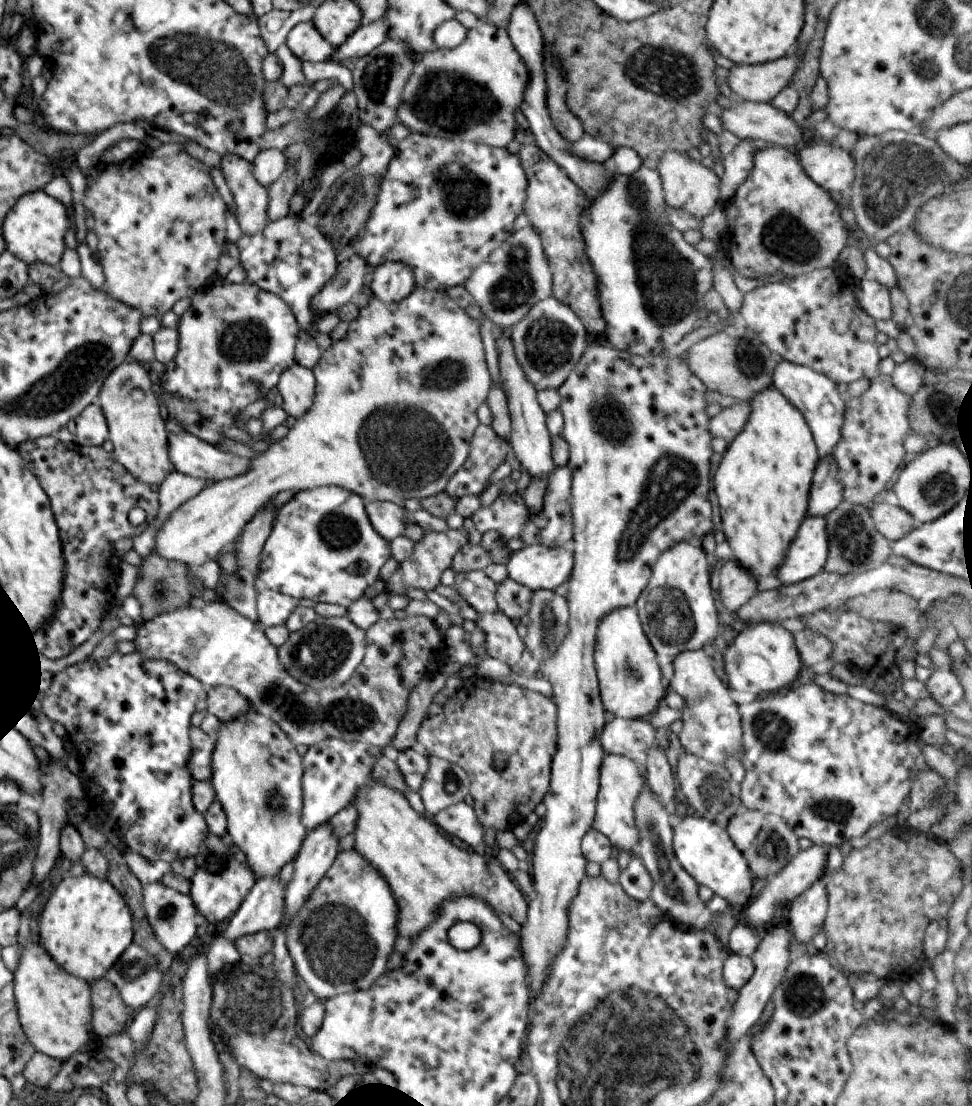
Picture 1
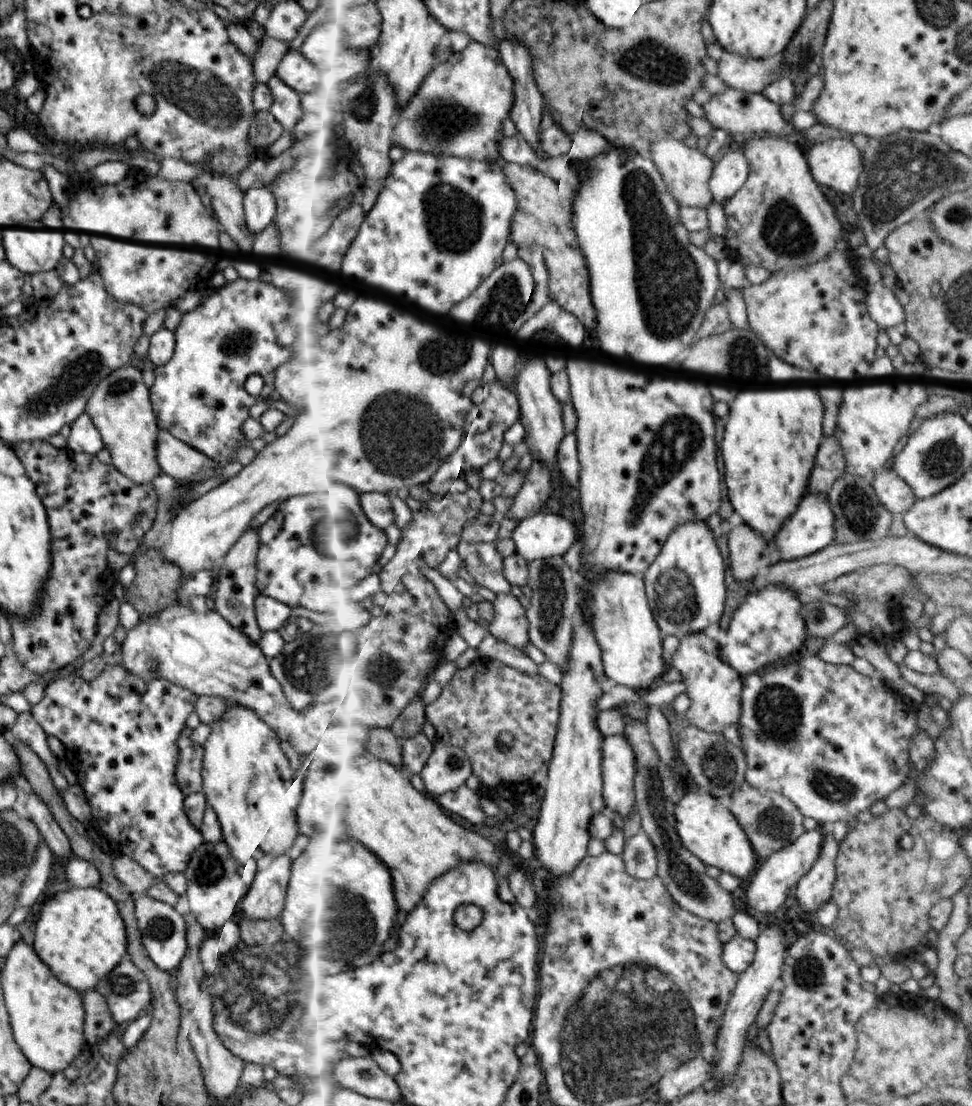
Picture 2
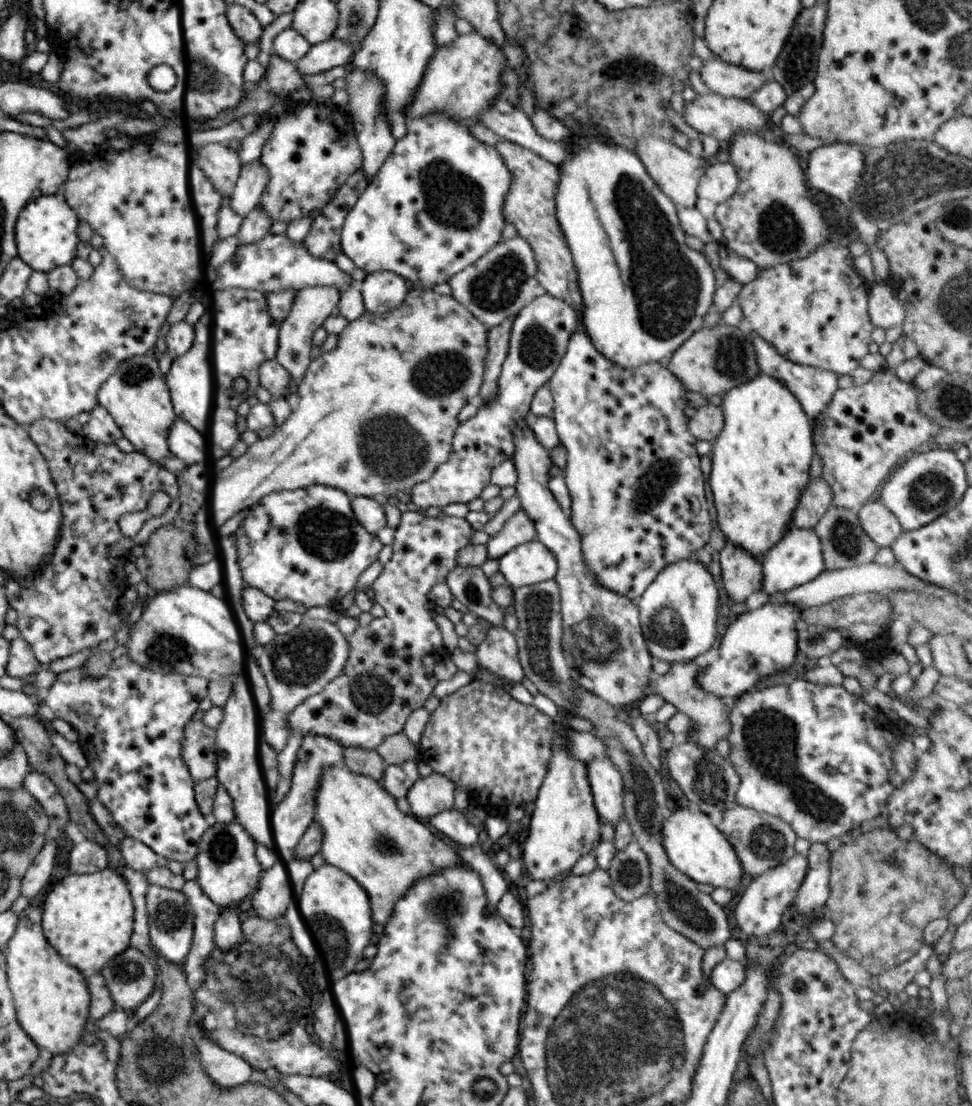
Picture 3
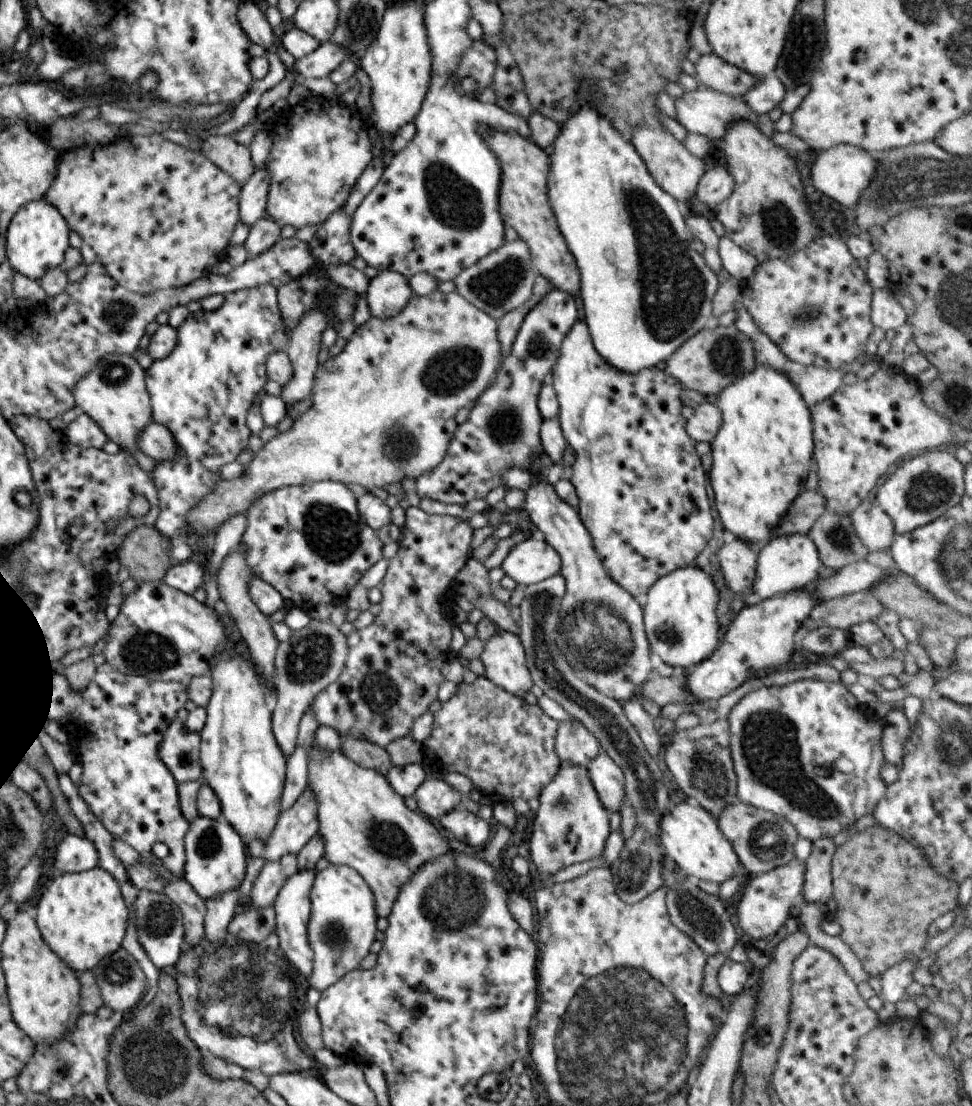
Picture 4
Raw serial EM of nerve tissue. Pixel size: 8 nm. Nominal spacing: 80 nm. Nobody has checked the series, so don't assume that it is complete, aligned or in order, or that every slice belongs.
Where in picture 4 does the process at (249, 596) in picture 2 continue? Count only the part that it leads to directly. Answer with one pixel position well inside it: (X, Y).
(234, 574)

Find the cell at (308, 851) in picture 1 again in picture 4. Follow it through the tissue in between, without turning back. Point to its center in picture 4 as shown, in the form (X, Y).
(292, 907)

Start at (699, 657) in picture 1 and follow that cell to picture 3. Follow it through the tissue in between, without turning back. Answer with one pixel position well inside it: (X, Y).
(710, 717)

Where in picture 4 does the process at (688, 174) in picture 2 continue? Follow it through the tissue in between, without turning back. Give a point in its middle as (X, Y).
(674, 169)

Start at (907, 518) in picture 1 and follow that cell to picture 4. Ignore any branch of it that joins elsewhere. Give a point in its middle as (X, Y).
(871, 523)

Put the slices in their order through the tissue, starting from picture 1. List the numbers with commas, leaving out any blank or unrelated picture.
1, 2, 3, 4

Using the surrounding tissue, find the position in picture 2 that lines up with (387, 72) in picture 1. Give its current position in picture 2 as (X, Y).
(380, 94)

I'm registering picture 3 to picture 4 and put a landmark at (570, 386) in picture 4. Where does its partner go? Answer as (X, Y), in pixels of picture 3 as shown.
(565, 387)

